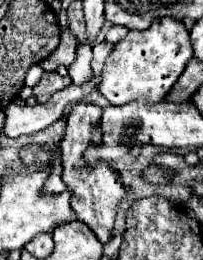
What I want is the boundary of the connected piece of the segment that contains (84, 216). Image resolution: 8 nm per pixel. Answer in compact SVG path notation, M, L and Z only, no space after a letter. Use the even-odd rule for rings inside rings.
M75 103L67 115L67 133L61 141L61 159L63 159L63 181L73 191L71 209L77 213L77 219L93 229L101 243L111 241L111 227L115 223L117 205L127 197L125 187L119 183L119 173L113 171L107 163L99 163L95 169L87 167L83 161L83 151L95 141L101 141L97 121L101 117L101 107L93 103Z

